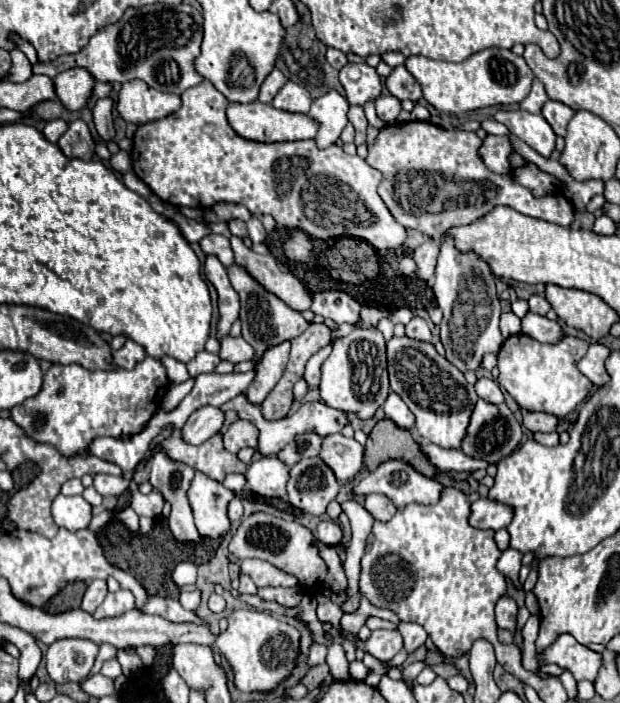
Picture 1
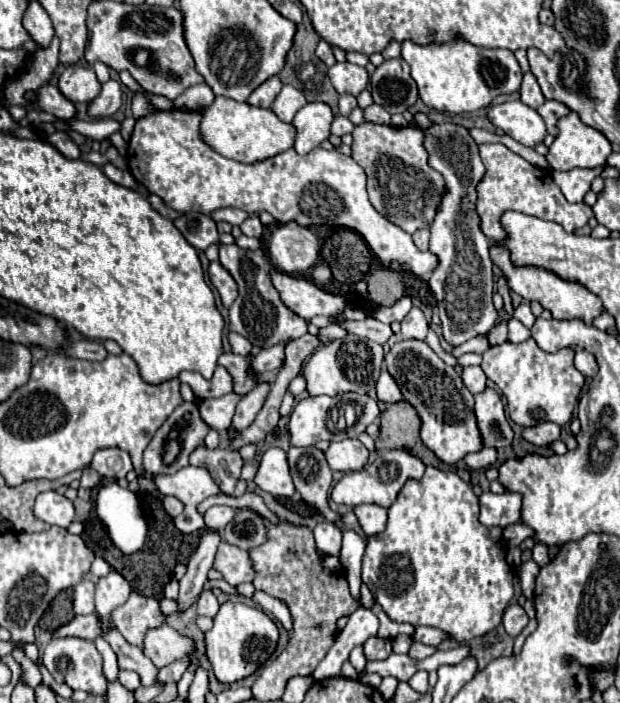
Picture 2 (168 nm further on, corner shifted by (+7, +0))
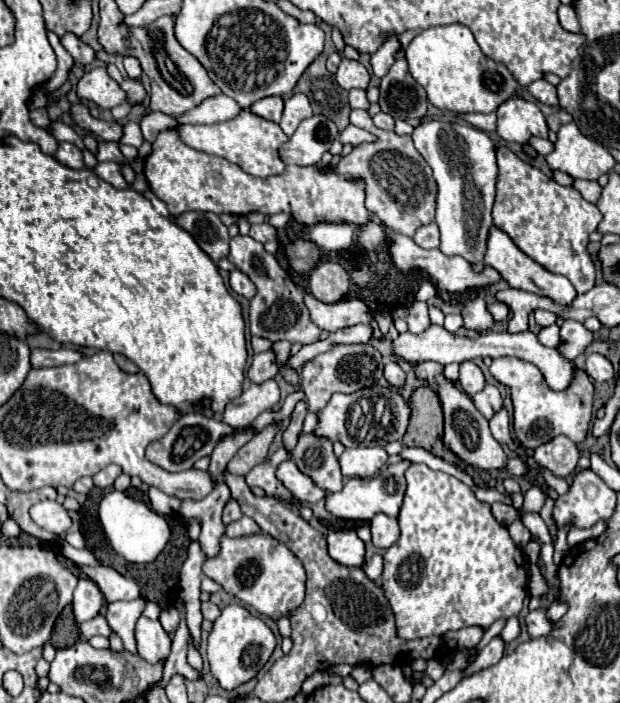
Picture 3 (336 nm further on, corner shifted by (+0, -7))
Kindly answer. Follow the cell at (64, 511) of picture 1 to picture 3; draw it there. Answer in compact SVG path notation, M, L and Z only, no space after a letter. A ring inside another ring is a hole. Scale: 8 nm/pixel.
M55 500L37 502L29 514L35 520L35 524L39 524L41 528L45 528L57 536L63 536L71 526L71 518L69 518L67 510Z

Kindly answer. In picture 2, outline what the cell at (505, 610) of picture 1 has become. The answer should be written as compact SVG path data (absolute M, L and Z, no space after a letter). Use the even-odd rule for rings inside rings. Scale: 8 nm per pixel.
M510 605L506 611L504 611L504 617L502 617L502 623L506 627L506 633L516 637L526 625L528 625L528 615L526 611L520 607L520 605Z

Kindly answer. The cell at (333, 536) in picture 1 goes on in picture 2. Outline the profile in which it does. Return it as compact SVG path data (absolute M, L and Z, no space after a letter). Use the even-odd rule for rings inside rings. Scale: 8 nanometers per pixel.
M322 521L314 529L314 537L316 537L316 547L322 555L334 555L334 557L340 555L342 529L338 525Z

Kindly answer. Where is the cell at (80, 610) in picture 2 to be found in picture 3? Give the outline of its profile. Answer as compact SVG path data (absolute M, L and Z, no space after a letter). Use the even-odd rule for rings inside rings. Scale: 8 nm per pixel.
M81 578L75 588L75 594L73 594L75 620L79 624L93 620L101 612L103 604L105 604L105 600L103 600L103 594L97 588L97 584L93 584L93 580L89 580L89 578Z

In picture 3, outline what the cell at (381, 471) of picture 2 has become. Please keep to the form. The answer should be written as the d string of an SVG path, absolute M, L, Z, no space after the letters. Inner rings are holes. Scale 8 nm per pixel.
M401 460L397 464L385 466L381 470L381 474L377 474L375 478L349 478L339 492L327 496L327 504L325 504L327 510L333 516L343 518L343 520L363 520L363 522L367 522L377 512L383 512L391 518L397 518L397 512L403 504L403 496L405 496L405 488L407 488L405 472L407 472L409 466L411 466L409 460Z

